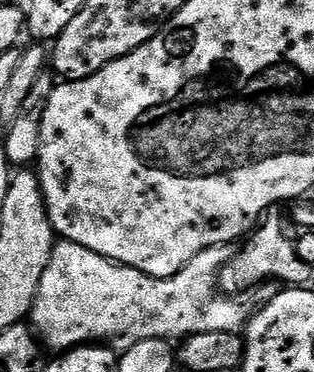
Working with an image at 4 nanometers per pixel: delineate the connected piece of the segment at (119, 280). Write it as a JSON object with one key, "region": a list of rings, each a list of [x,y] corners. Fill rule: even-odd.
{"region":[[[61,239],[54,244],[47,271],[43,271],[43,283],[33,305],[31,321],[38,330],[41,328],[45,332],[50,347],[57,349],[53,351],[68,351],[90,343],[113,343],[109,341],[122,341],[122,346],[128,347],[147,339],[184,339],[211,331],[241,333],[248,326],[251,309],[240,305],[233,298],[236,296],[226,292],[221,284],[221,272],[234,256],[233,245],[207,247],[207,251],[195,255],[195,259],[173,277],[152,277],[138,269],[109,261],[79,243]]]}

